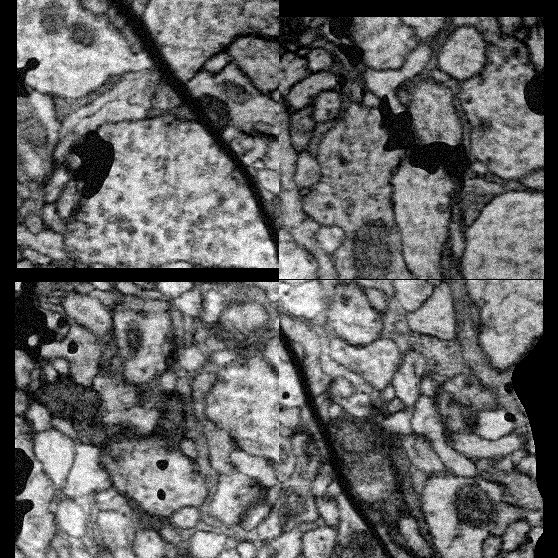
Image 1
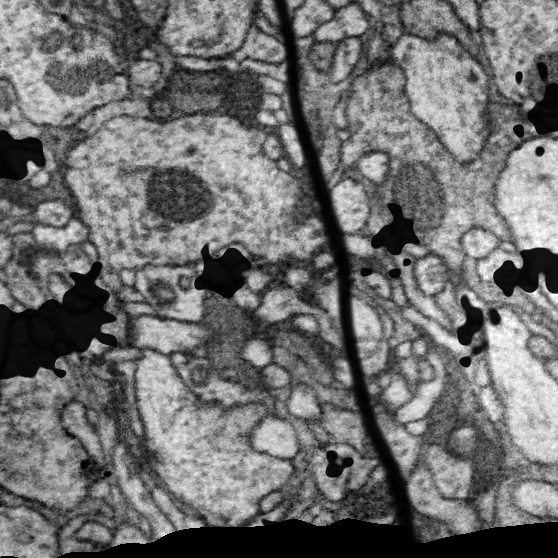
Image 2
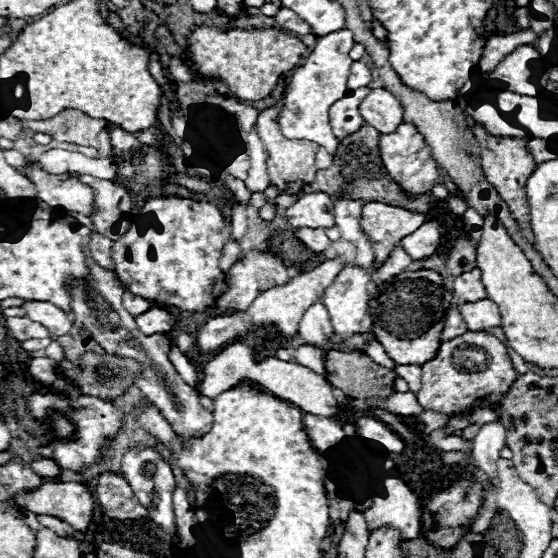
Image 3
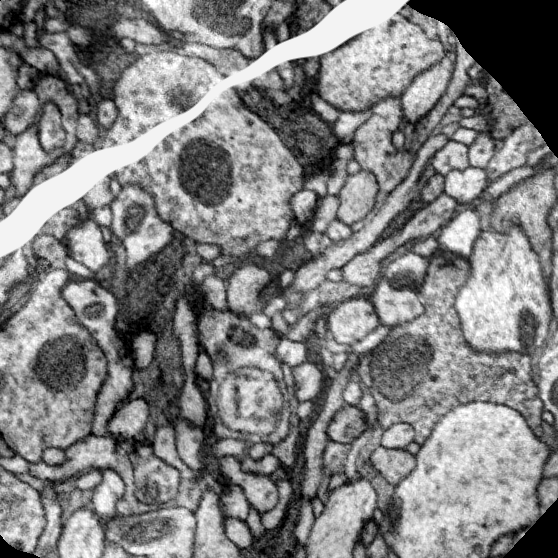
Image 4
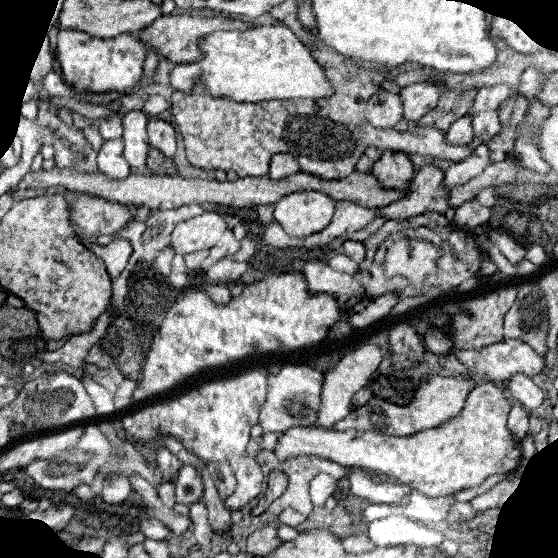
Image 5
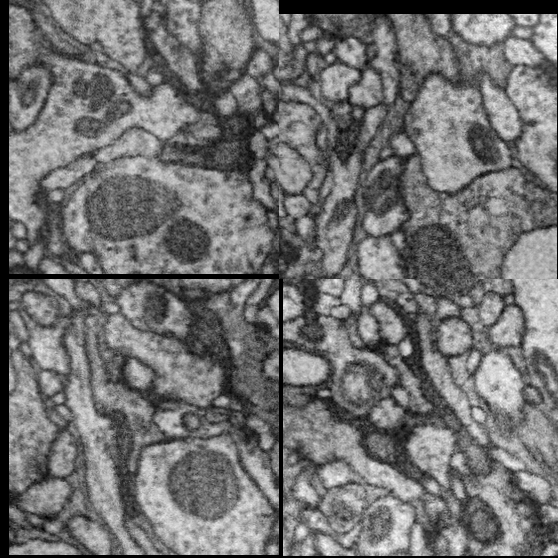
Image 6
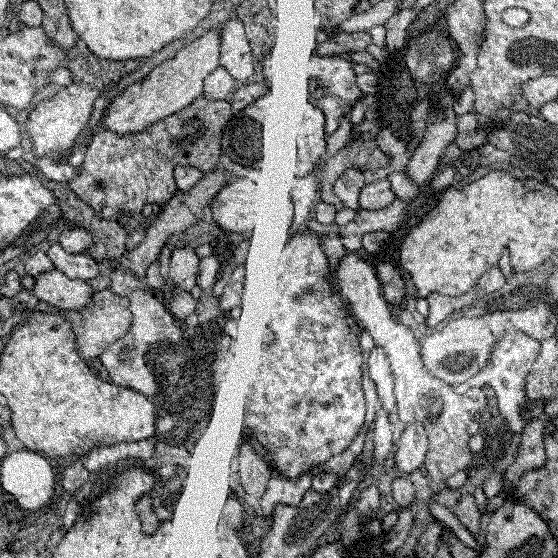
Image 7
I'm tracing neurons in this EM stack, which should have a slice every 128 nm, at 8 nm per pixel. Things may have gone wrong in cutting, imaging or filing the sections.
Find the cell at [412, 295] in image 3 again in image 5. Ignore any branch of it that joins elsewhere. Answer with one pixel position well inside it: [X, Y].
[394, 170]

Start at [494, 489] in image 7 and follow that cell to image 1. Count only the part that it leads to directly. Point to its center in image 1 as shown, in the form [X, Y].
[20, 366]

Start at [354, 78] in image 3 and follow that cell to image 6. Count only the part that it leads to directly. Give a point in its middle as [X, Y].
[351, 51]

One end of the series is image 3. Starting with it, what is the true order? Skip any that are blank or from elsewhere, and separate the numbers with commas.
3, 7, 1, 5, 2, 4, 6

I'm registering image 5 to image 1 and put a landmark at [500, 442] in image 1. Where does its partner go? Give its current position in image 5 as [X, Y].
[549, 77]

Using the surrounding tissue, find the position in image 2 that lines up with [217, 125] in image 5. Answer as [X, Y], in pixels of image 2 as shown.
[386, 98]

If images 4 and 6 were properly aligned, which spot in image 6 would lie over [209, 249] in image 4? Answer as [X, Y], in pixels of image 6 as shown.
[235, 298]

